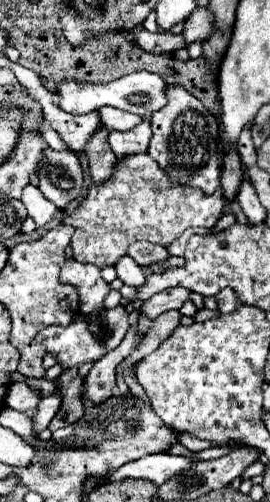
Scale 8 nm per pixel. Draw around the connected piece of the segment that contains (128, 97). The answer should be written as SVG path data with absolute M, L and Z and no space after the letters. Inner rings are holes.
M134 72L112 80L108 84L78 84L74 80L64 80L58 88L60 94L60 108L70 114L88 114L92 110L100 110L102 106L114 106L142 118L150 118L152 112L160 110L166 104L166 80L152 72Z

